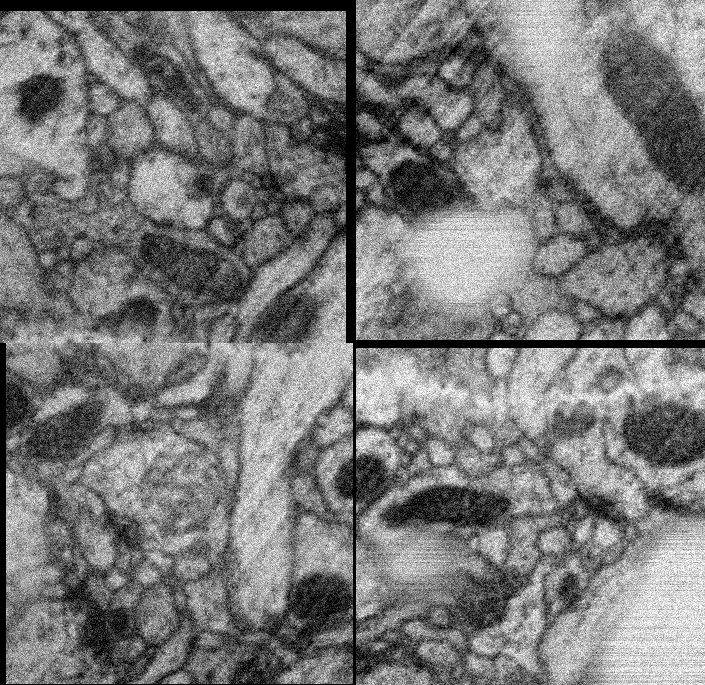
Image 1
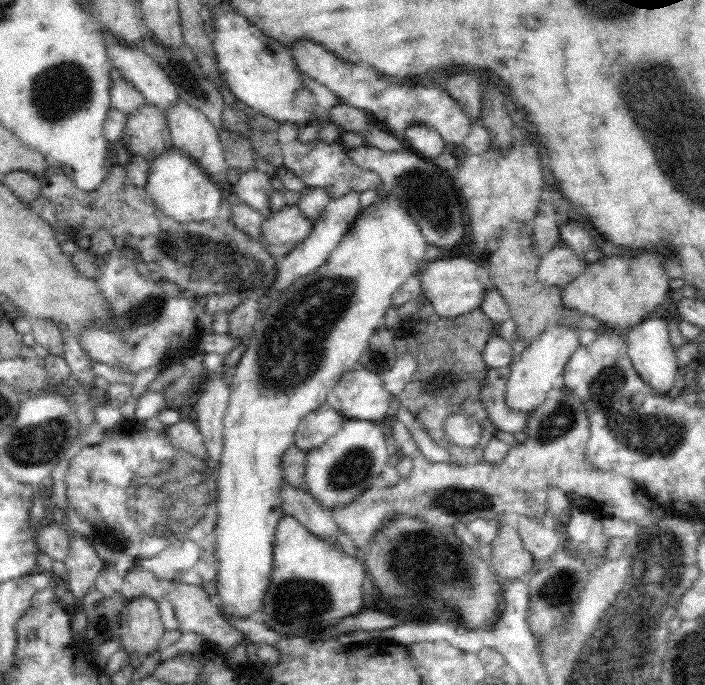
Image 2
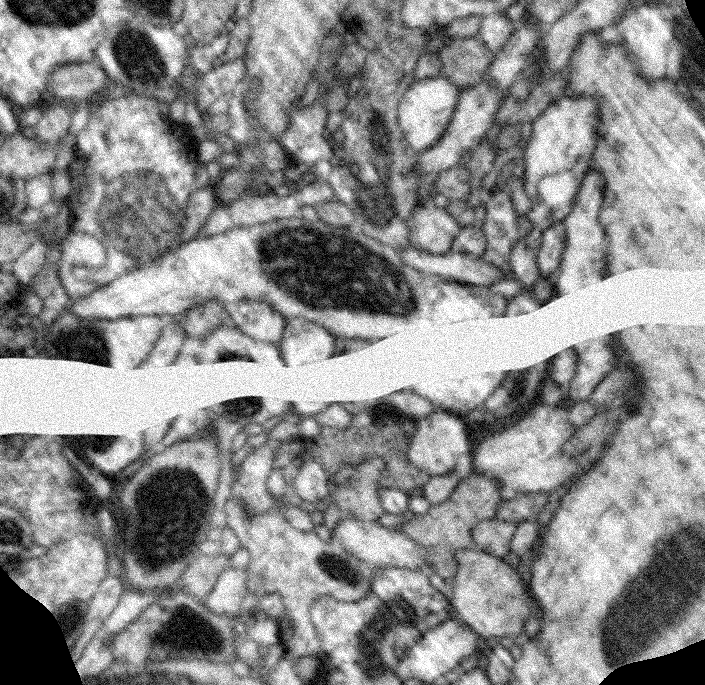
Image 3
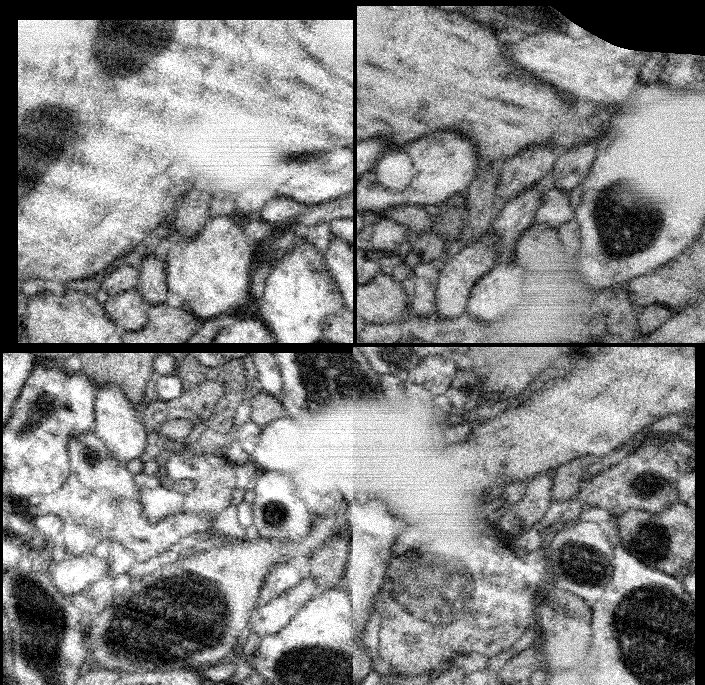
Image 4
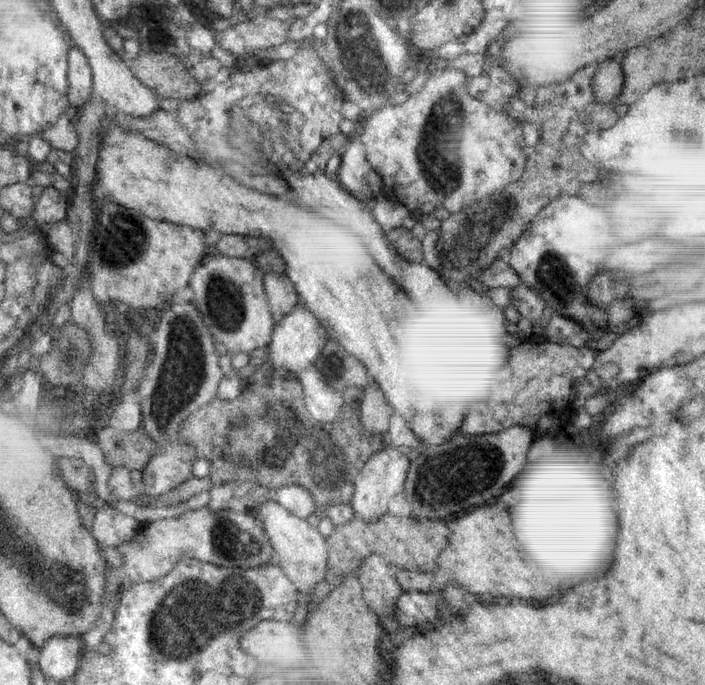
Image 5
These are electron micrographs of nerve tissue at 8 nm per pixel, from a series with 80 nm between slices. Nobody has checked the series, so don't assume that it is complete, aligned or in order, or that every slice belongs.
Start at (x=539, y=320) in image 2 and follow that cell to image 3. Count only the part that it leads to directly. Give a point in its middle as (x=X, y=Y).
(x=446, y=530)

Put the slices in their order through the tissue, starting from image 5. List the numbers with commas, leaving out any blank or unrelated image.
5, 1, 2, 3, 4

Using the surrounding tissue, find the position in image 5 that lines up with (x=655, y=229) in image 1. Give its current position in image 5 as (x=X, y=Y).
(x=368, y=676)

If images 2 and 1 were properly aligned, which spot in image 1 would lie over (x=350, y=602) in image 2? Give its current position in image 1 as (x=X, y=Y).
(x=361, y=607)

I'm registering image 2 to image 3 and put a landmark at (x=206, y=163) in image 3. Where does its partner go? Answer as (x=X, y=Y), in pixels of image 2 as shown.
(x=153, y=421)

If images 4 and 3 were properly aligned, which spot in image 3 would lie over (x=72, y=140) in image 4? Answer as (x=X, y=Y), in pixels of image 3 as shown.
(x=661, y=552)

